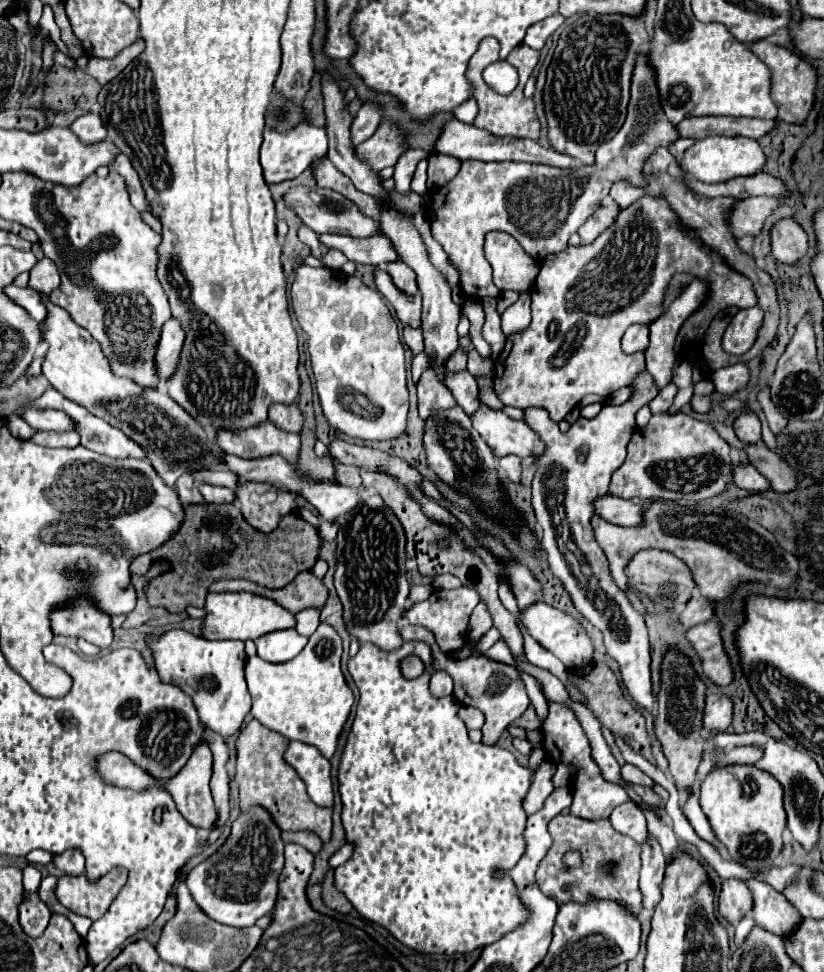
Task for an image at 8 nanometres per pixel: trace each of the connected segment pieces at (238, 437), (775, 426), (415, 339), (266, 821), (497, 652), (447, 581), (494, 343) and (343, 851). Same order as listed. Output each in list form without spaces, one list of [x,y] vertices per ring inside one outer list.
[[[264,420],[258,426],[246,430],[218,430],[218,444],[226,454],[240,458],[262,458],[280,454],[288,462],[298,462],[300,434],[278,428],[272,420]]]
[[[768,388],[760,392],[758,400],[760,400],[760,406],[762,406],[766,418],[768,418],[770,430],[772,430],[774,434],[780,434],[780,432],[786,428],[786,418],[774,408],[774,404],[772,404],[772,400],[770,400],[770,396],[768,396]]]
[[[406,326],[404,328],[404,342],[408,344],[408,348],[418,354],[424,350],[424,336],[422,336],[422,328],[412,328],[412,326]]]
[[[262,806],[240,810],[226,842],[188,874],[188,888],[196,904],[216,922],[246,928],[272,912],[278,898],[278,876],[284,868],[282,830]]]
[[[498,640],[498,642],[496,642],[496,644],[486,652],[486,656],[488,656],[488,658],[498,658],[500,662],[508,662],[508,664],[516,666],[516,660],[512,658],[510,648],[508,648],[506,642],[502,642],[502,640]]]
[[[436,576],[432,586],[436,590],[452,590],[452,588],[460,588],[462,582],[456,578],[456,576]]]
[[[482,298],[480,304],[484,306],[485,322],[484,339],[490,344],[493,349],[493,354],[498,356],[504,349],[506,336],[501,329],[501,318],[500,314],[496,312],[496,298]]]
[[[344,844],[344,846],[336,851],[329,859],[330,867],[337,868],[340,866],[344,860],[348,860],[348,858],[352,856],[352,852],[354,852],[354,844]]]

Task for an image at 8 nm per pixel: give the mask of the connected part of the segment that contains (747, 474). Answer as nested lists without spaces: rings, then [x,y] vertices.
[[[736,466],[734,484],[738,488],[744,488],[744,490],[750,490],[750,492],[756,492],[756,494],[770,490],[770,482],[752,466]]]

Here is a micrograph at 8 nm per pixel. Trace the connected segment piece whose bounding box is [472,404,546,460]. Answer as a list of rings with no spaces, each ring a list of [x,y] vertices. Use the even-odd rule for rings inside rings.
[[[480,404],[478,412],[472,416],[472,424],[492,448],[496,460],[506,454],[516,454],[522,458],[542,456],[546,450],[542,438],[528,424],[512,420],[504,412],[494,412],[486,404]]]

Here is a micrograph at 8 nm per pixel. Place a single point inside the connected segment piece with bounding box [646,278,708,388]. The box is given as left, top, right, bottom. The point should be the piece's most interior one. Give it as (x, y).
(660, 357)

